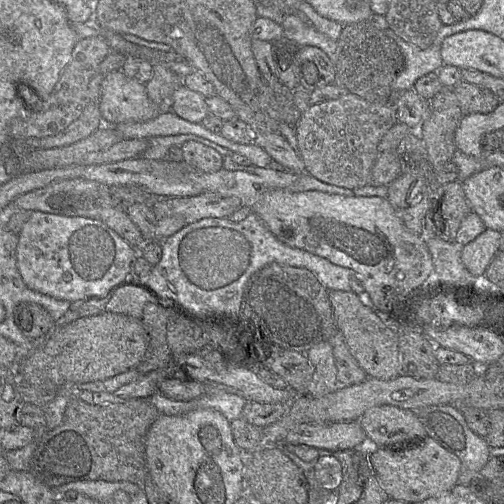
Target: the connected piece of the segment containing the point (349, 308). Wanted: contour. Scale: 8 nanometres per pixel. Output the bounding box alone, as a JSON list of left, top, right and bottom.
[329,290,403,380]

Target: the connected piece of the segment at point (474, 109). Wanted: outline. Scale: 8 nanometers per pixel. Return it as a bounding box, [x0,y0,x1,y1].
[453,80,501,116]

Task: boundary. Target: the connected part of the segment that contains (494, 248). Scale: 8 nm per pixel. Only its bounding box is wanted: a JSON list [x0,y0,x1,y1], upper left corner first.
[462,229,501,277]

